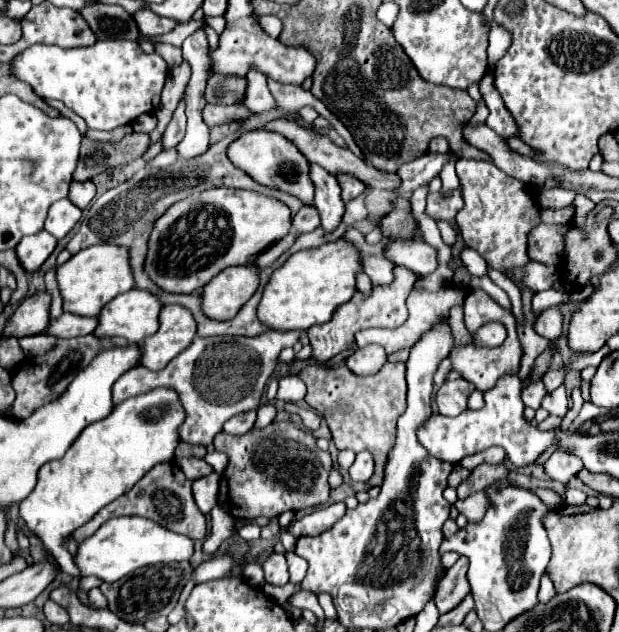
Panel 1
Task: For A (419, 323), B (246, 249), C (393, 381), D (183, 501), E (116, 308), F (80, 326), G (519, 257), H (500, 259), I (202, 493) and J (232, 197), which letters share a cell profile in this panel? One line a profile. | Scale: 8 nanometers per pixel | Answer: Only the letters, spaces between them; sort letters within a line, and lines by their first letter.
A
B J
C
D
E
F
G H
I

